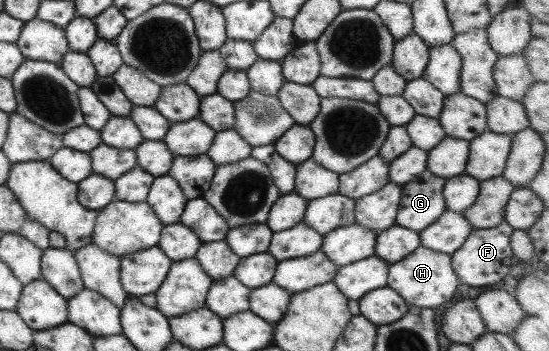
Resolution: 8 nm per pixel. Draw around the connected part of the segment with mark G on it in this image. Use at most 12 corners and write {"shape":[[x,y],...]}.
{"shape":[[425,169],[403,184],[395,224],[419,232],[446,210],[444,179]]}

